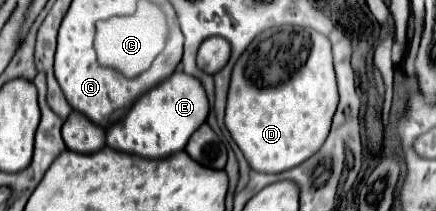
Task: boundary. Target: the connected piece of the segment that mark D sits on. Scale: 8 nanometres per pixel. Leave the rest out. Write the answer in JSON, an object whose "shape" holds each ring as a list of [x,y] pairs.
{"shape":[[[302,26],[262,32],[238,58],[226,104],[226,128],[256,172],[290,170],[324,144],[338,106],[330,40]]]}

